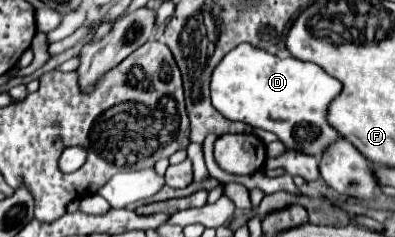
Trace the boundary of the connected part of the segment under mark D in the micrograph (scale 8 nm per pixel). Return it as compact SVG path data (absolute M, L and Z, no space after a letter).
M238 44L230 50L212 74L212 106L228 120L240 120L274 132L288 150L320 156L334 142L342 140L340 132L326 120L330 102L342 92L342 82L318 64L298 58L278 58L250 44Z

